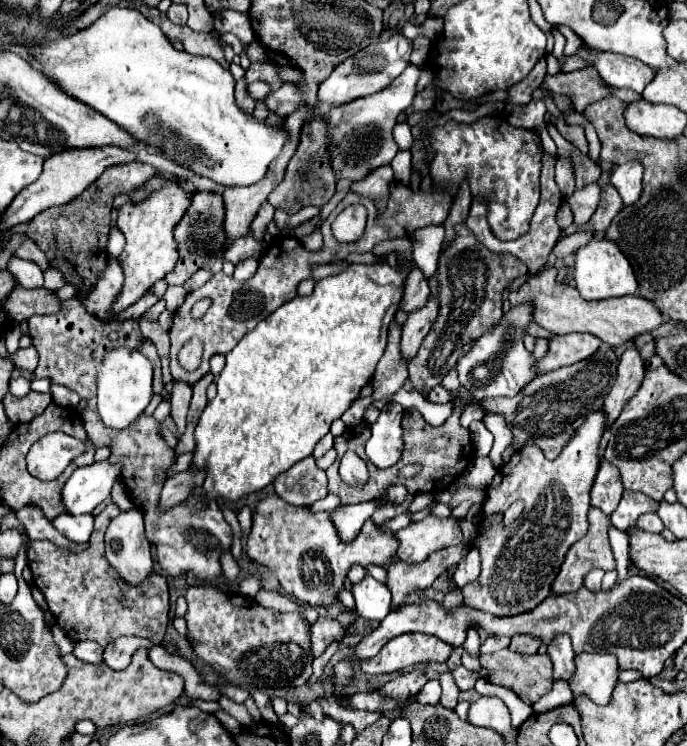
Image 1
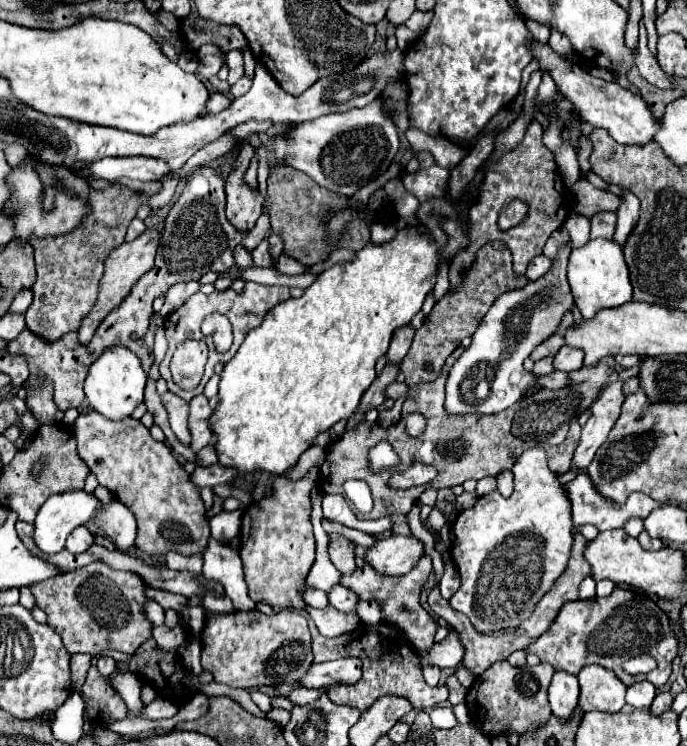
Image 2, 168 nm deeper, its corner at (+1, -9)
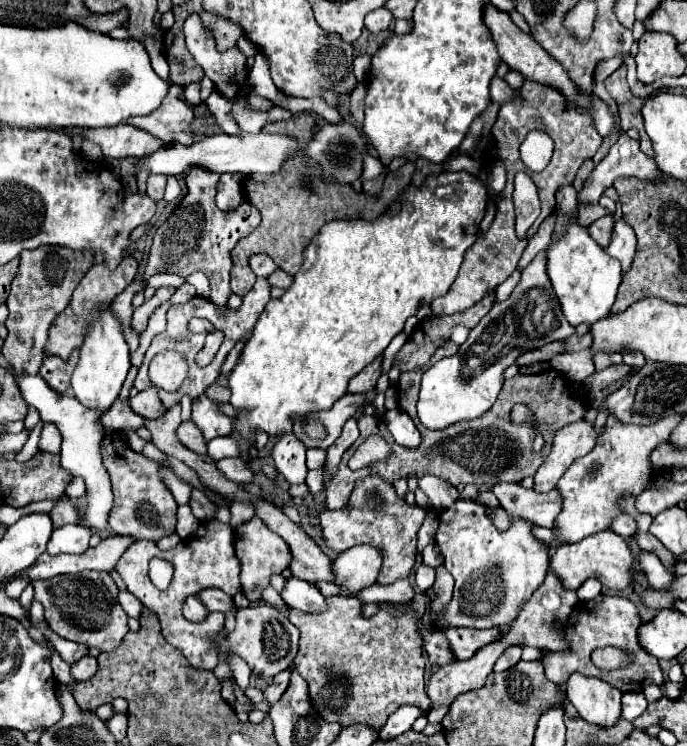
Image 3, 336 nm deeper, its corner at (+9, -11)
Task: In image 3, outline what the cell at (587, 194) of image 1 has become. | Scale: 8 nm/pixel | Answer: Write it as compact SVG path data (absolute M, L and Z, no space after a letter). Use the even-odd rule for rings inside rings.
M619 219L615 223L615 229L613 229L613 241L609 243L607 247L607 253L615 259L619 259L623 271L627 271L633 263L633 257L635 257L635 249L637 249L637 237L633 233L633 229L629 225L623 223L623 219Z

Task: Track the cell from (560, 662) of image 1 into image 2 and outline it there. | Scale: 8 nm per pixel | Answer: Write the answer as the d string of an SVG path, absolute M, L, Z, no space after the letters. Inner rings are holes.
M555 671L553 681L549 685L549 703L553 715L567 719L577 707L577 697L579 697L577 677L567 671Z

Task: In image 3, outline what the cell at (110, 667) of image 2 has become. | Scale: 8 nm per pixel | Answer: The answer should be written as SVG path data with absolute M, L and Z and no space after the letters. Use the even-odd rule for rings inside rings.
M85 655L71 665L71 677L75 681L87 681L91 679L91 675L95 675L95 671L97 671L97 659L91 655Z

